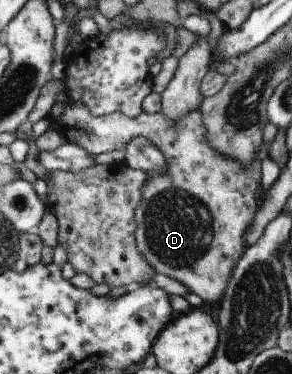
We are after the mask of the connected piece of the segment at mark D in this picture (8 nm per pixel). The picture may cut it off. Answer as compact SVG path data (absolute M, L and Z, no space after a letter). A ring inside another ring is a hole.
M64 104L61 115L48 119L49 126L61 135L63 141L76 144L91 155L107 151L123 151L133 137L145 137L165 159L167 169L161 175L145 172L145 183L141 187L141 201L135 207L134 244L141 257L152 269L184 285L191 293L200 297L204 305L217 301L224 292L227 280L235 262L247 247L244 241L246 231L251 227L253 215L257 211L255 191L260 182L261 167L259 161L267 156L269 143L261 142L261 149L253 155L251 163L245 167L239 161L225 157L211 149L205 139L205 129L201 123L199 109L183 115L177 121L165 119L161 112L149 115L141 112L137 117L129 117L121 111L95 116L89 113L85 105Z

